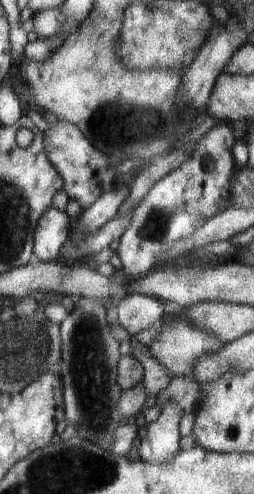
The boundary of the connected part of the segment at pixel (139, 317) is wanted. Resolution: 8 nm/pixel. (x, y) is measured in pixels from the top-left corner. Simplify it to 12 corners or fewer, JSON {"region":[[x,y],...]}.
{"region":[[130,294],[116,303],[118,324],[131,337],[167,316],[164,302]]}

